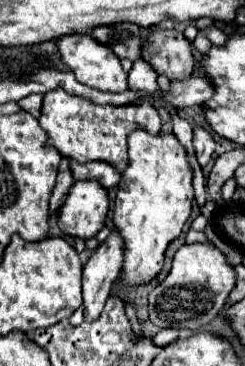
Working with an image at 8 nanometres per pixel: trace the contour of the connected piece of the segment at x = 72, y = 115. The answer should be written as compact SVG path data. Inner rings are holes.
M61 87L43 95L43 109L39 123L49 135L47 143L55 147L61 155L77 163L107 161L115 165L121 173L123 169L127 169L127 161L129 161L127 157L129 133L135 131L137 127L147 127L149 133L161 131L161 117L147 99L129 105L97 105L85 97L71 95Z

